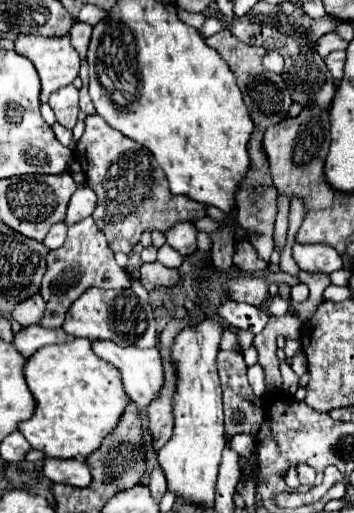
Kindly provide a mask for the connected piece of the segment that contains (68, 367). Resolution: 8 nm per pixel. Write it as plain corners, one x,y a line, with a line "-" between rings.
74,338
72,342
36,350
24,364
24,378
34,396
36,410
32,418
18,424
18,430
34,450
50,458
84,460
98,450
104,436
116,428
118,418
128,406
120,372
100,360
86,338

